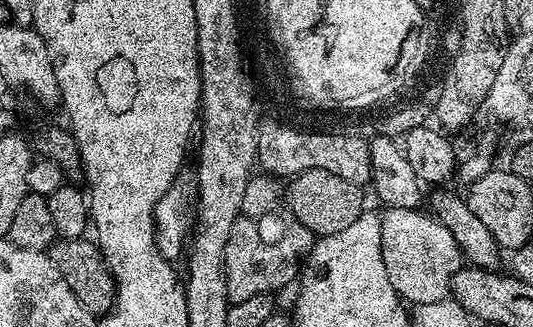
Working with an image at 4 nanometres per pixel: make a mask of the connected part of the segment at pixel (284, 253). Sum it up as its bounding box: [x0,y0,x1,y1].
[225,172,315,303]

